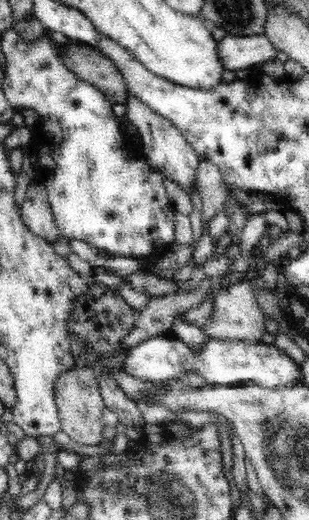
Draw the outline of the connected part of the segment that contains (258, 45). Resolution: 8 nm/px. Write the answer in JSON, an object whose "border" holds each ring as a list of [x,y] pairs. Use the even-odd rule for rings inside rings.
{"border":[[[227,34],[217,47],[218,63],[223,69],[234,72],[249,69],[257,63],[271,62],[275,60],[277,52],[265,34],[249,37]]]}

